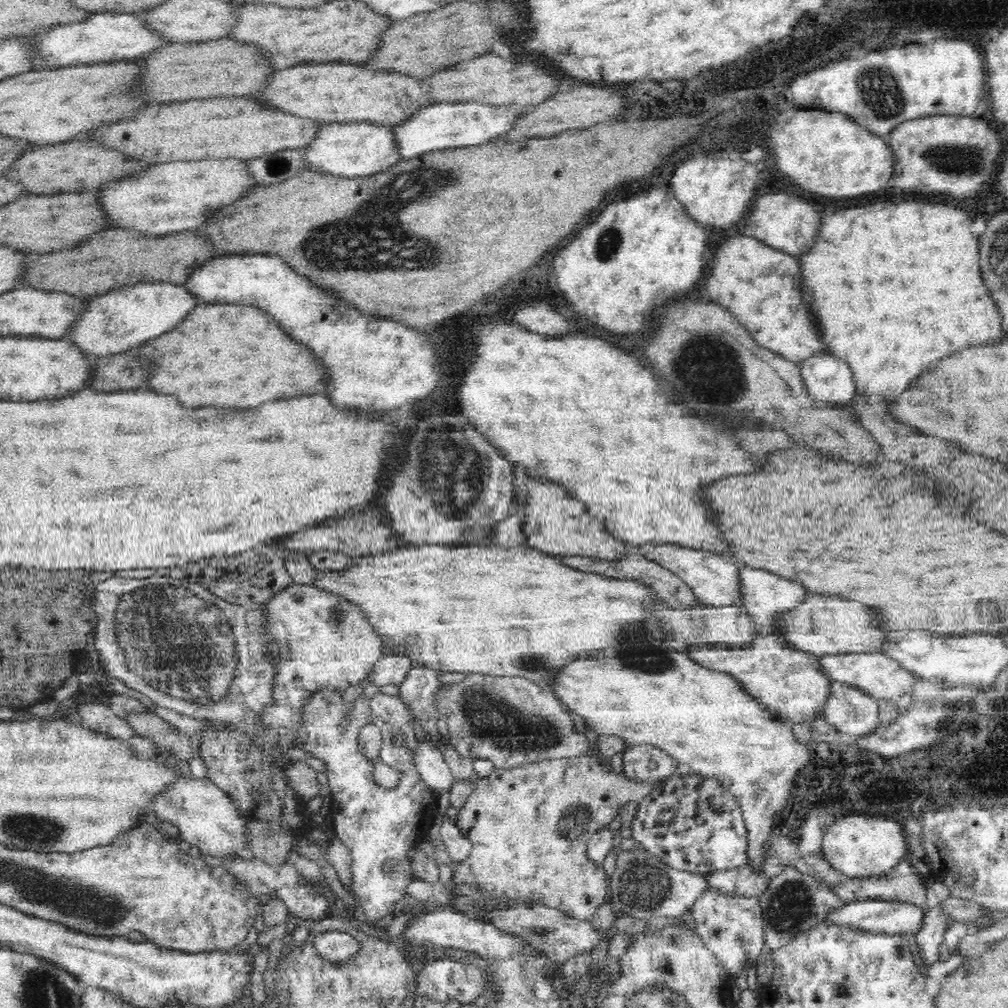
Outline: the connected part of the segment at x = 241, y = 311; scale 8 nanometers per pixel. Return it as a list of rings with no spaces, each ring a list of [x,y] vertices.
[[[203,303],[196,312],[188,314],[188,322],[180,322],[172,334],[164,334],[152,342],[140,346],[140,354],[154,356],[160,362],[160,374],[150,384],[164,394],[180,394],[184,406],[240,406],[256,408],[266,400],[290,398],[296,394],[324,392],[330,384],[330,372],[316,358],[310,346],[302,346],[288,332],[280,328],[280,322],[270,314],[247,304]]]

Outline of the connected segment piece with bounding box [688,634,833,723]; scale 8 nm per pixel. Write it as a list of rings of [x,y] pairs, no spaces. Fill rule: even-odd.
[[[784,635],[757,636],[749,646],[719,650],[716,646],[692,644],[688,654],[704,667],[728,671],[744,689],[758,701],[766,703],[772,713],[791,723],[812,722],[816,714],[830,702],[832,677],[824,671],[820,656],[806,650],[797,650]]]

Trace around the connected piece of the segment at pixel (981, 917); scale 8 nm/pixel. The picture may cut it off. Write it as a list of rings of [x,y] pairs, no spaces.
[[[952,896],[939,903],[943,904],[946,909],[944,913],[950,913],[951,920],[954,922],[964,924],[974,922],[979,929],[985,929],[995,924],[994,918],[992,918],[994,909],[985,908],[982,904]]]

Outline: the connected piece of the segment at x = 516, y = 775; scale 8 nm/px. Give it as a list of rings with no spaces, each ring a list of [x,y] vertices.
[[[597,755],[592,756],[576,756],[572,758],[560,758],[554,760],[543,760],[540,762],[529,762],[520,766],[515,766],[509,769],[494,769],[492,774],[489,774],[486,778],[481,778],[478,785],[470,792],[464,806],[458,810],[456,825],[462,829],[462,834],[466,835],[468,839],[472,841],[473,848],[471,854],[466,860],[459,863],[459,866],[454,868],[452,874],[452,885],[446,884],[446,888],[452,889],[455,885],[467,885],[476,883],[480,885],[480,889],[490,893],[496,900],[508,900],[517,901],[524,904],[538,904],[546,906],[548,908],[560,909],[568,916],[576,918],[578,920],[585,920],[586,922],[592,921],[596,910],[602,903],[608,900],[608,888],[610,884],[610,878],[607,877],[606,872],[602,871],[602,866],[594,863],[589,858],[588,842],[590,837],[602,827],[609,825],[612,820],[616,819],[616,816],[622,812],[622,808],[630,802],[640,802],[644,798],[650,796],[656,789],[658,784],[662,784],[664,779],[656,779],[655,781],[638,781],[638,779],[632,779],[616,774],[616,780],[614,782],[614,772],[610,770],[606,762]]]

